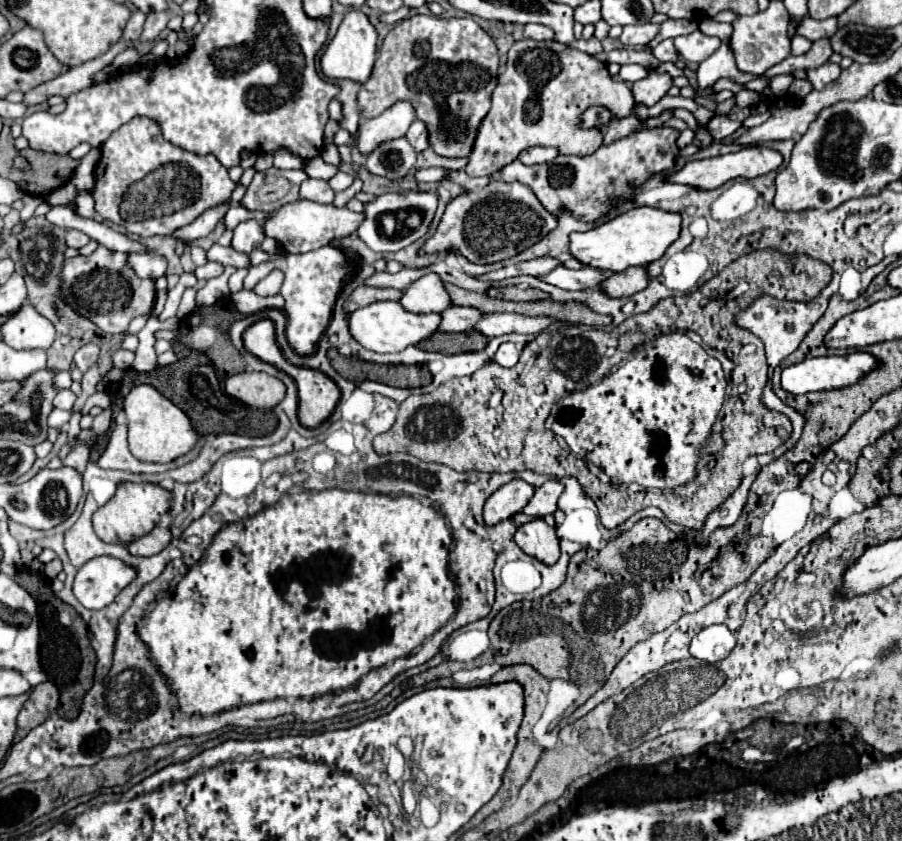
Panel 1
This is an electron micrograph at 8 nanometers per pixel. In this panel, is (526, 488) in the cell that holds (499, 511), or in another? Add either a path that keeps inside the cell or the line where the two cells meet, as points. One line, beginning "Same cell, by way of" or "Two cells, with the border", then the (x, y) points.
Same cell, by way of (516, 505)

